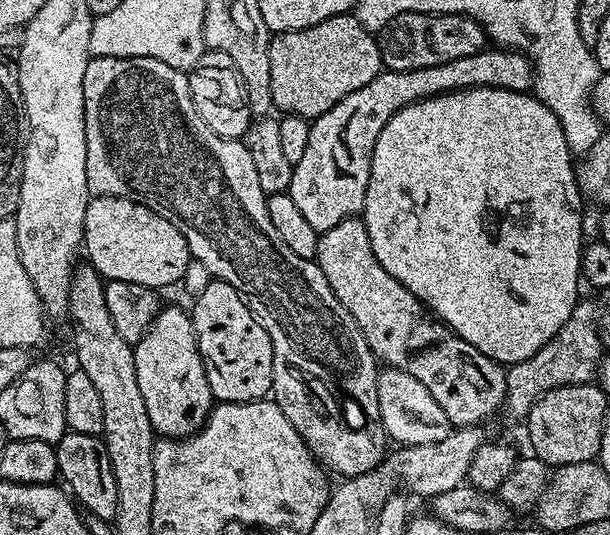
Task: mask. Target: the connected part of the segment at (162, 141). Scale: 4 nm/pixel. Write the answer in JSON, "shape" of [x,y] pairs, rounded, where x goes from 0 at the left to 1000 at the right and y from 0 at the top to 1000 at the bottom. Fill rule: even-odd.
{"shape":[[[146,107],[134,172],[138,174],[138,215],[141,217],[141,344],[146,364],[161,370],[205,370],[246,389],[246,396],[259,396],[259,404],[279,411],[279,419],[285,419],[285,426],[292,426],[292,434],[298,434],[308,458],[308,473],[320,488],[338,493],[343,508],[359,525],[377,531],[390,548],[400,551],[407,574],[413,578],[413,587],[426,600],[430,613],[436,613],[436,621],[443,628],[446,645],[444,742],[456,755],[456,763],[462,763],[462,770],[469,770],[469,785],[475,785],[475,793],[482,793],[482,800],[492,809],[507,841],[543,884],[546,879],[548,884],[557,886],[559,895],[579,893],[593,890],[623,869],[626,850],[631,847],[633,813],[620,770],[620,710],[616,708],[620,671],[610,664],[607,643],[600,643],[600,628],[592,621],[584,594],[574,591],[574,583],[548,553],[534,516],[528,516],[525,495],[513,484],[489,479],[489,471],[475,471],[475,464],[469,464],[462,441],[456,441],[456,434],[449,434],[449,419],[443,419],[439,374],[430,359],[430,344],[423,344],[423,320],[416,316],[416,297],[410,293],[405,271],[385,258],[359,258],[351,247],[344,247],[344,239],[338,239],[331,217],[325,217],[325,209],[318,202],[307,136],[279,127],[279,120],[266,120],[266,112],[257,108]]]}

